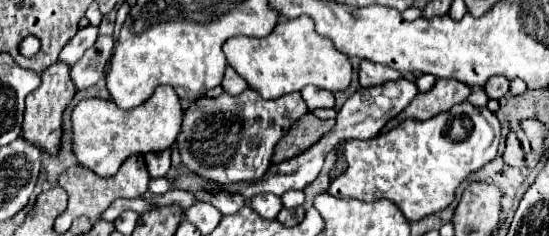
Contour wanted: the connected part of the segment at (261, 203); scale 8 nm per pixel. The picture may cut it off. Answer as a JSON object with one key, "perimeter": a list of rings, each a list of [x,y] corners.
{"perimeter":[[[257,194],[251,198],[251,208],[267,218],[267,220],[275,220],[277,214],[283,210],[283,202],[279,196],[269,196],[269,194]]]}

